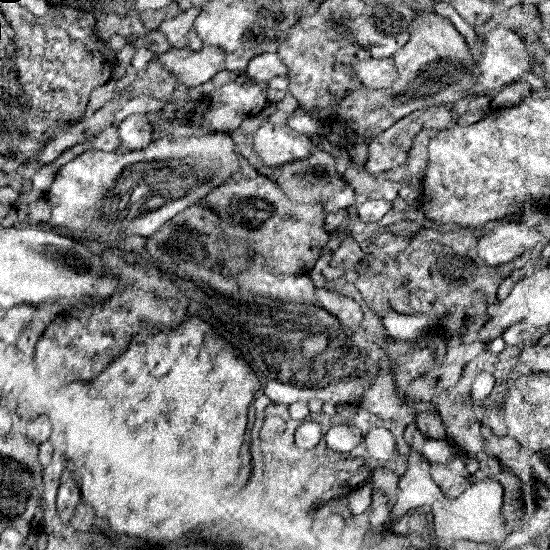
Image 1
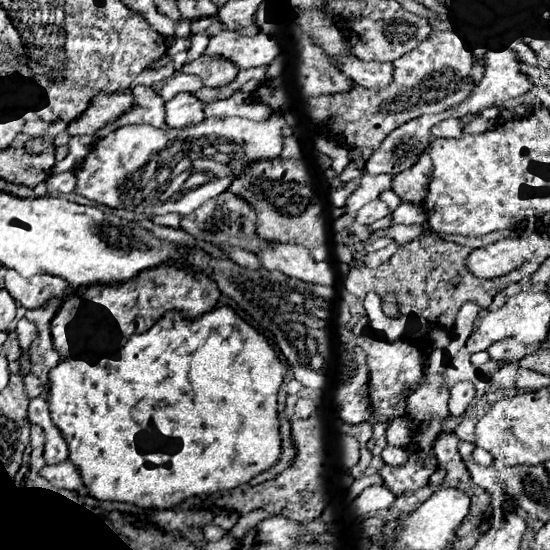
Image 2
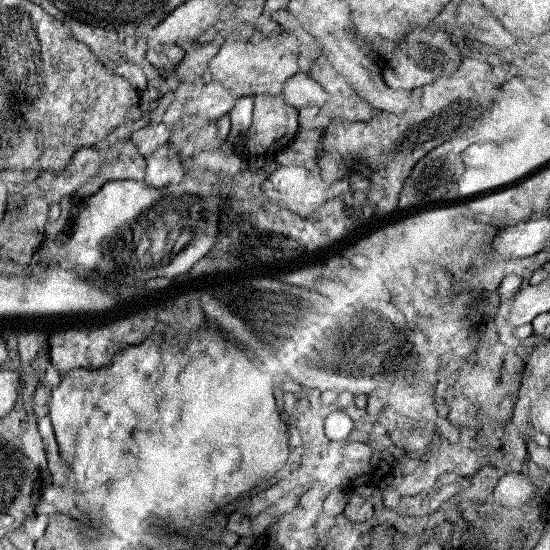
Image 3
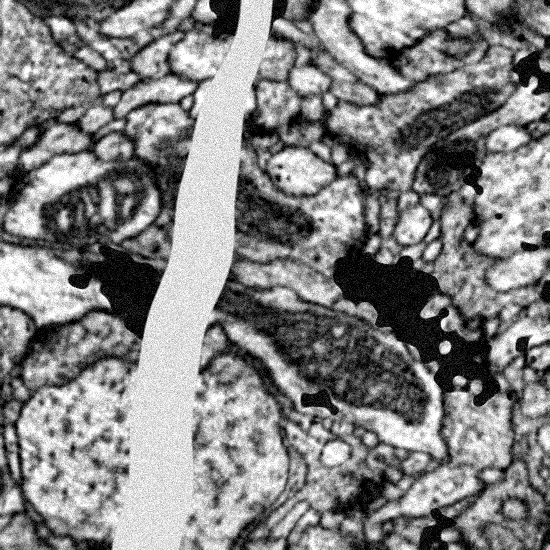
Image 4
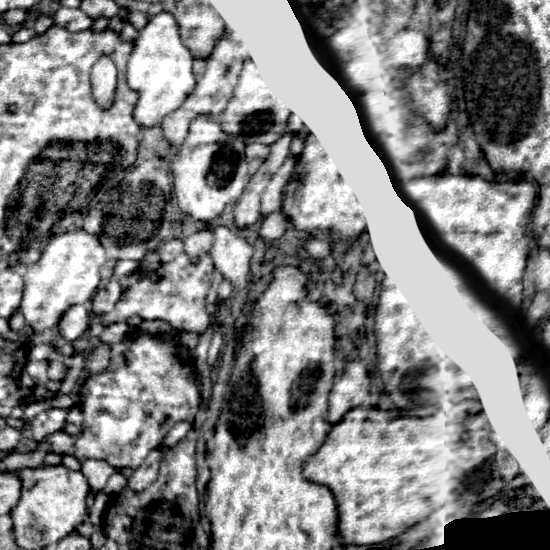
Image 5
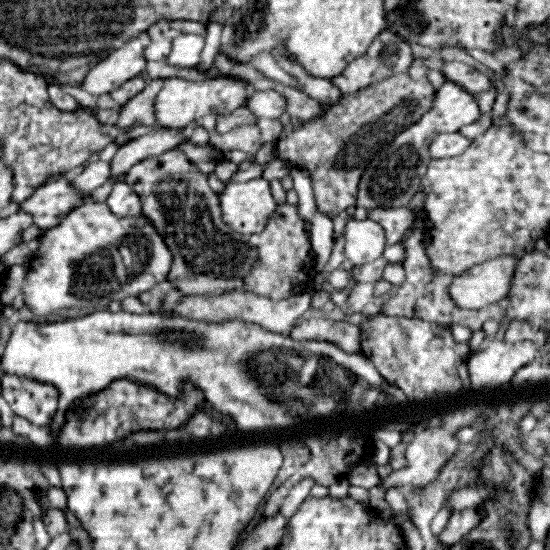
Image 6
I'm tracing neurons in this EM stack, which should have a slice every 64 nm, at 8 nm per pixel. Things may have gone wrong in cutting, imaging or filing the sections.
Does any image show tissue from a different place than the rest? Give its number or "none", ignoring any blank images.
5

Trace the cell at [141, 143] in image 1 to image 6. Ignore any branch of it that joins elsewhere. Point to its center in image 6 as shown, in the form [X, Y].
[124, 202]

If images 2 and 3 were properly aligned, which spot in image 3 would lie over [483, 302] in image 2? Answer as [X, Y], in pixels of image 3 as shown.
[523, 278]

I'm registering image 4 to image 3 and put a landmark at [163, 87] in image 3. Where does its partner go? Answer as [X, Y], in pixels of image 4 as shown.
[125, 68]

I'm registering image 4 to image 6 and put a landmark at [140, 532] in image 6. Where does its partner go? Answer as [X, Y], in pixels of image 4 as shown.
[88, 519]

